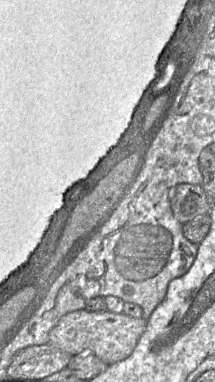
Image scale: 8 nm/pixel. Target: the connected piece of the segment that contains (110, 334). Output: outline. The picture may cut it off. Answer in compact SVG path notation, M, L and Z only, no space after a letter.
M77 310L64 315L49 333L49 342L72 356L93 354L108 365L128 358L144 333L147 321L109 311L88 312Z

